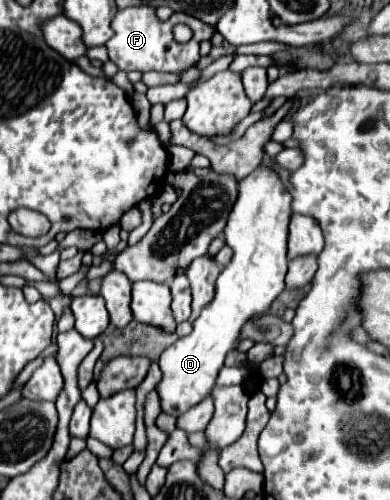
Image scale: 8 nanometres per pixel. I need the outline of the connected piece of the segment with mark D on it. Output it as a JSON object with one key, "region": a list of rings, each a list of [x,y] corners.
{"region":[[[269,165],[257,167],[239,181],[239,197],[225,227],[225,241],[233,249],[233,259],[217,279],[215,299],[193,321],[193,331],[167,347],[159,359],[163,377],[155,391],[159,393],[163,413],[179,417],[209,395],[227,351],[237,347],[243,323],[253,315],[267,313],[273,299],[285,289],[289,217],[291,195],[279,173]]]}

